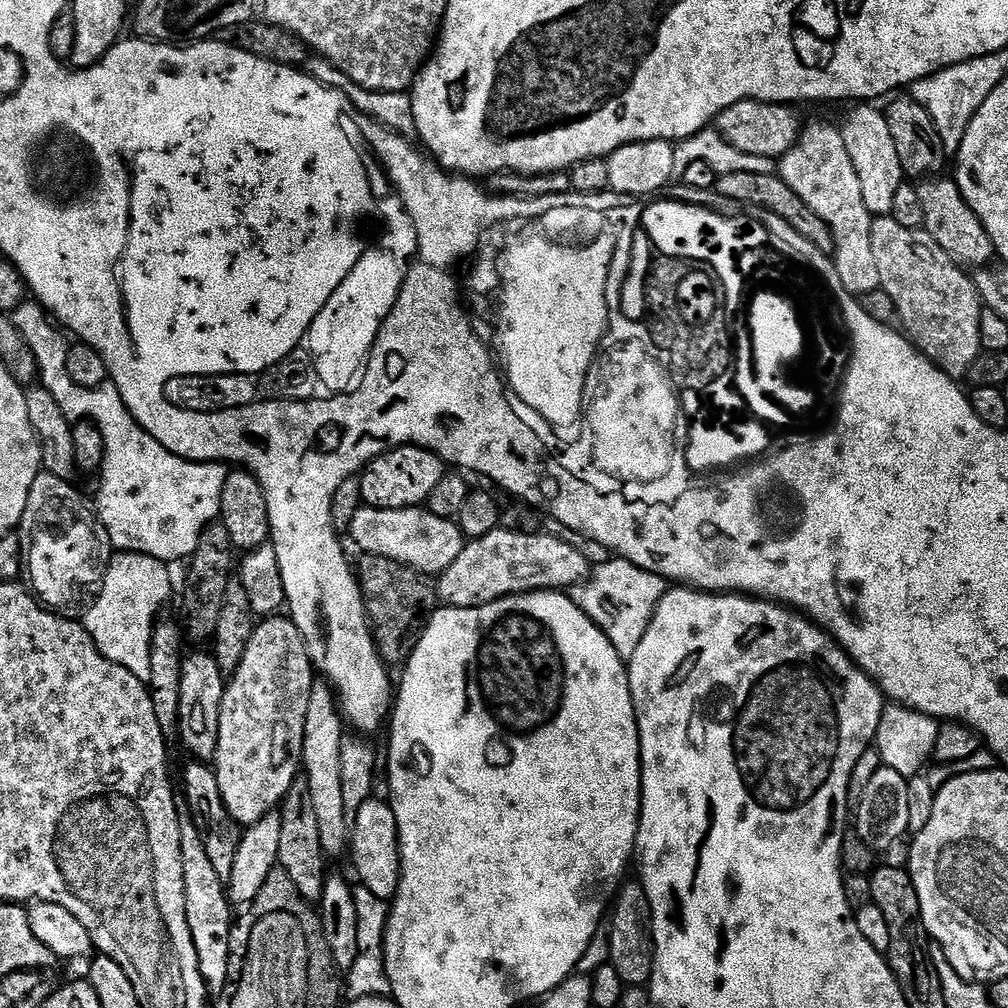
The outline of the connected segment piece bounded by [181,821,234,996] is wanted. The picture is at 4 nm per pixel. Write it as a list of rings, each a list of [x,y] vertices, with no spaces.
[[[188,821],[181,825],[183,834],[183,870],[187,888],[187,914],[195,949],[198,950],[199,969],[208,984],[211,995],[221,995],[226,989],[231,954],[231,932],[234,923],[233,905],[229,899],[225,879],[220,876],[210,860],[207,839],[197,826]]]

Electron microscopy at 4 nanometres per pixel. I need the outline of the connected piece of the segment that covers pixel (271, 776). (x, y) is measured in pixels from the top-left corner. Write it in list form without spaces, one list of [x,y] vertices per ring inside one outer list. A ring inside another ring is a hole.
[[[284,616],[261,619],[242,662],[227,681],[220,711],[214,767],[220,798],[229,817],[253,822],[267,816],[301,775],[306,714],[317,680],[299,626]]]

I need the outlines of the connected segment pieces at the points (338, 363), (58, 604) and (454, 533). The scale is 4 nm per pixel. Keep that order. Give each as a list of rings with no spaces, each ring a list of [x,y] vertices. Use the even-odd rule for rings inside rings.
[[[364,252],[354,270],[339,284],[338,290],[330,296],[312,323],[308,339],[315,358],[314,366],[319,381],[321,378],[323,384],[332,389],[330,391],[342,392],[349,389],[363,371],[372,351],[371,340],[376,326],[396,296],[404,272],[402,268],[402,262],[397,256],[388,252]]]
[[[52,470],[41,471],[30,490],[23,523],[29,524],[32,544],[27,549],[26,568],[32,571],[31,587],[53,610],[76,608],[83,596],[96,592],[109,575],[114,549],[111,534],[100,520],[97,501],[68,481],[69,477]]]
[[[366,502],[355,512],[350,531],[357,546],[364,552],[372,552],[373,557],[397,560],[420,574],[439,574],[448,569],[458,554],[462,554],[466,543],[466,535],[456,522],[425,505],[388,507]]]

